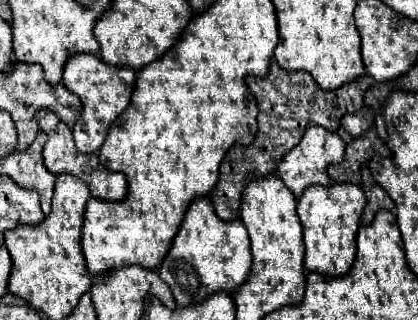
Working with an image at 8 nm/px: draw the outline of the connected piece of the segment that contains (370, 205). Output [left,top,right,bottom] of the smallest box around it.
[362,184,394,224]

